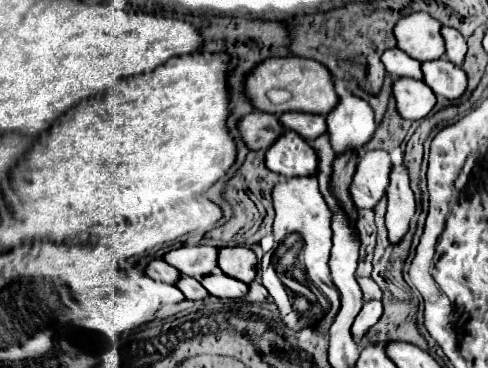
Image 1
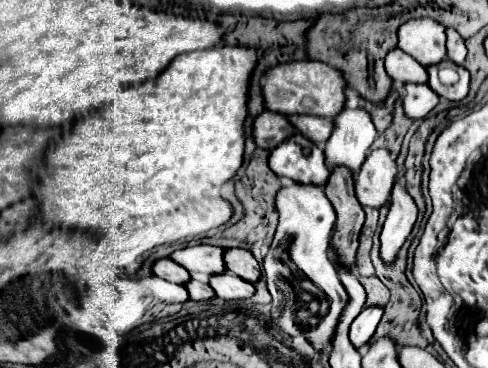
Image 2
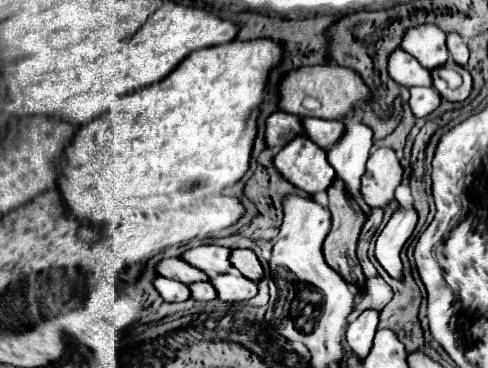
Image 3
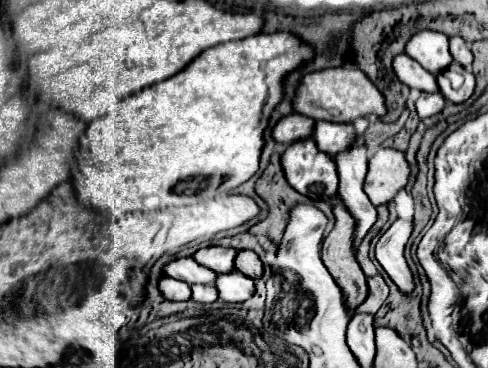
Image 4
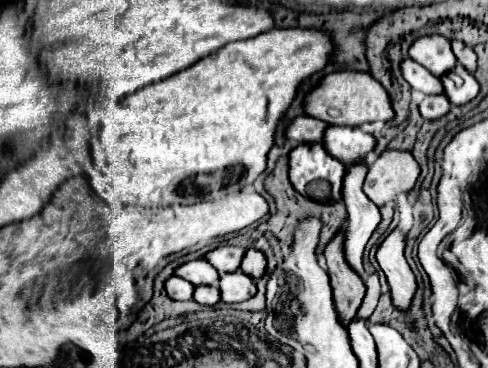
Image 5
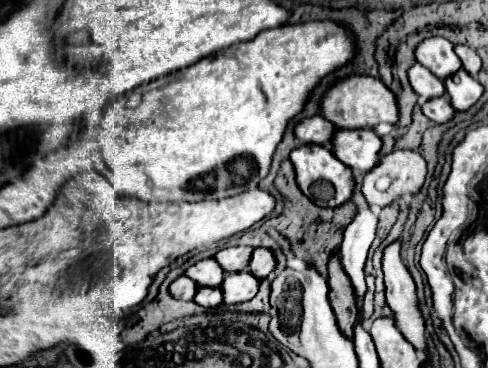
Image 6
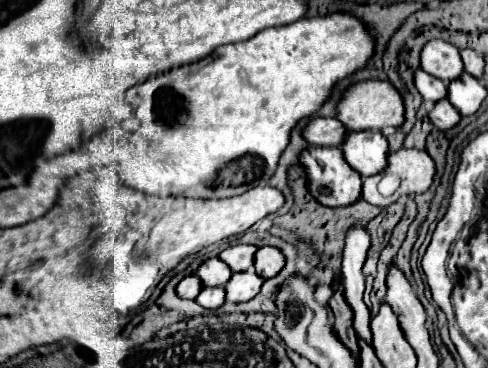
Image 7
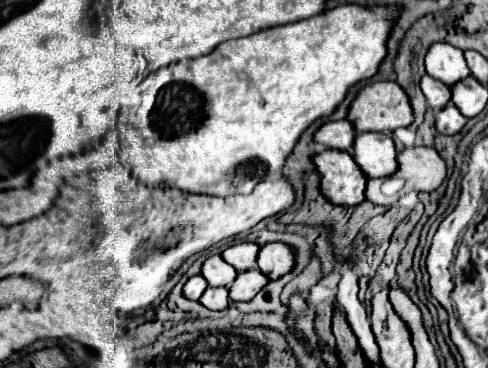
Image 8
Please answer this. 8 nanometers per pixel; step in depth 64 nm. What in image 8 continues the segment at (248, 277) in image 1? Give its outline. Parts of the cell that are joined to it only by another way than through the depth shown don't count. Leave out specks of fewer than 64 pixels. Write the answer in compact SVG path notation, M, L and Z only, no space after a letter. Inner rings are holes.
M272 242L260 248L258 252L258 268L270 278L276 280L296 266L296 252L290 244Z

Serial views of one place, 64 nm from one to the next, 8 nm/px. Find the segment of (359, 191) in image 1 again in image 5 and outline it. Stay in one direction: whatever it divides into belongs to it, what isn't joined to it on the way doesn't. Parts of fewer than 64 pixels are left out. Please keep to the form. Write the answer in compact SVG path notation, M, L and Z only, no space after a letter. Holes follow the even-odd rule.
M386 150L368 166L364 180L364 194L376 204L384 206L398 194L414 190L420 176L420 166L412 152Z

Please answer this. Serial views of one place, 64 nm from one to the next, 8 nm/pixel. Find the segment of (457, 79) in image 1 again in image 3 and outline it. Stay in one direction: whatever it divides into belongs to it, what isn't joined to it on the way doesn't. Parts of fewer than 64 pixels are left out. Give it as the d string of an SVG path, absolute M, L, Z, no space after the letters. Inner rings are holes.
M456 66L456 70L458 70L460 76L464 78L462 86L456 88L456 90L448 88L448 84L438 76L438 70L432 72L432 80L434 80L434 88L438 90L438 94L440 94L442 98L446 98L446 100L450 100L450 102L464 102L464 100L470 96L470 92L472 92L472 76L470 76L470 72L464 70L462 66Z

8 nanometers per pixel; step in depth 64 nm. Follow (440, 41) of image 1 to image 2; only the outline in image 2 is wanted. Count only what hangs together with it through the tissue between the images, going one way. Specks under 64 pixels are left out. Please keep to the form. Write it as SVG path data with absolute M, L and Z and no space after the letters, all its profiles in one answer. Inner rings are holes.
M408 20L400 26L398 38L398 46L426 68L440 64L446 58L444 26L440 26L436 20Z

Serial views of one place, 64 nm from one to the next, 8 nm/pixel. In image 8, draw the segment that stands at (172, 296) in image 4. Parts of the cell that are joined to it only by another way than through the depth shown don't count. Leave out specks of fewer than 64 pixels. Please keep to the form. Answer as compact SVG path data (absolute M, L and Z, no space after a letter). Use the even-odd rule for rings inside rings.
M192 276L188 282L186 282L186 286L184 286L184 296L188 298L188 300L200 300L200 296L204 294L204 290L208 288L208 282L204 280L204 276Z

